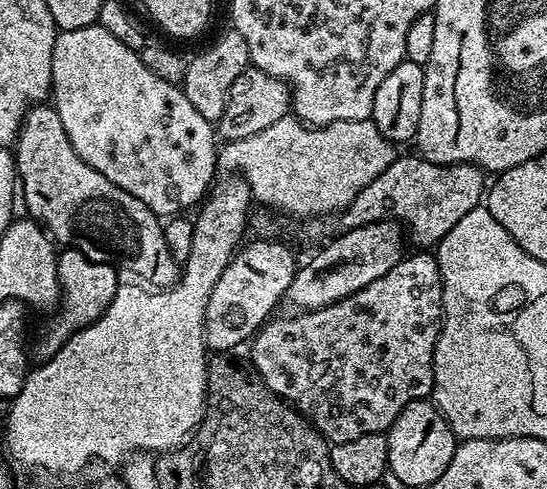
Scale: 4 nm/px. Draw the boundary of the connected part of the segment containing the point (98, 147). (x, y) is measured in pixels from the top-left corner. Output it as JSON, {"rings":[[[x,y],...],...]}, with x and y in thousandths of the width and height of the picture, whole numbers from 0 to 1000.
{"rings":[[[185,49],[108,63],[95,102],[91,178],[95,217],[110,233],[110,249],[117,249],[117,274],[124,274],[132,307],[139,307],[168,348],[183,348],[197,372],[212,372],[219,389],[234,389],[241,405],[256,405],[291,446],[338,436],[347,429],[340,425],[353,427],[382,395],[395,368],[391,350],[402,344],[402,303],[397,292],[391,297],[393,256],[344,209],[327,174],[285,160],[247,100],[227,94],[219,78],[197,70]]]}

